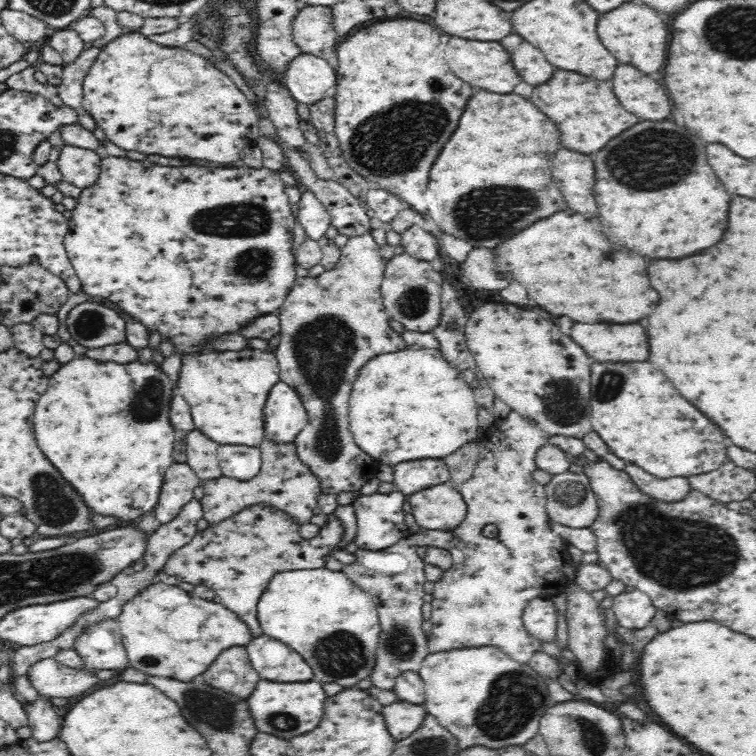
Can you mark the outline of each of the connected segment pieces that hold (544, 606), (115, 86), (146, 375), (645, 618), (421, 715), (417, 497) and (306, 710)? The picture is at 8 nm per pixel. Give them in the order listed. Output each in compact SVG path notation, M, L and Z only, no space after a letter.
M533 598L526 605L522 618L530 633L538 640L554 641L558 628L558 609L551 598Z
M124 30L120 36L116 36L112 42L108 42L106 46L100 49L96 60L88 67L82 81L82 94L80 104L78 106L81 111L90 115L95 125L106 134L106 139L110 140L114 146L122 148L128 152L142 152L142 154L160 154L166 158L182 158L188 160L203 160L203 162L214 162L214 164L233 166L241 160L240 153L246 146L254 144L255 140L261 135L259 126L259 115L257 110L247 101L229 76L216 69L211 61L205 59L201 55L192 54L184 48L174 48L174 46L163 46L149 36L142 34L142 31Z
M85 358L64 363L51 376L48 388L34 408L34 438L46 460L74 488L82 504L94 516L112 518L118 524L140 520L158 506L166 468L174 463L174 434L168 422L172 381L154 363L100 364Z
M627 589L613 596L611 609L620 625L631 628L644 628L654 619L656 612L651 598L639 590Z
M396 701L384 706L382 714L390 734L399 741L422 726L427 710L423 704Z
M452 480L412 493L408 500L420 530L453 531L462 525L468 512L466 501Z
M308 680L308 682L290 682L290 684L278 684L278 682L260 682L256 692L250 696L250 708L256 718L258 730L266 734L289 740L312 732L320 726L324 718L324 704L326 704L326 692L320 682Z

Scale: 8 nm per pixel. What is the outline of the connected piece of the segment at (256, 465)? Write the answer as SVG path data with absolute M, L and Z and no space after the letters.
M219 446L217 458L222 474L232 480L248 480L256 476L261 469L261 453L259 448Z

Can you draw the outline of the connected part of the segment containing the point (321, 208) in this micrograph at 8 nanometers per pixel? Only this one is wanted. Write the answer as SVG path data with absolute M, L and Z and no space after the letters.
M302 190L302 196L298 202L298 224L307 234L306 238L317 241L326 234L331 224L331 217L326 207L311 192Z

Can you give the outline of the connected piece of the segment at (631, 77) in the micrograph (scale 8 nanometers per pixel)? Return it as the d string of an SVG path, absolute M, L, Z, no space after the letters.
M620 64L612 80L612 88L624 108L638 114L640 120L666 120L672 112L672 102L664 86L634 66Z

